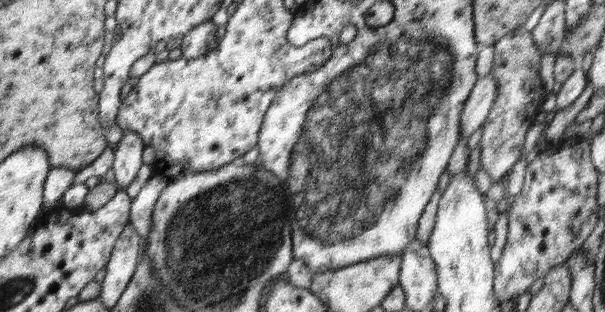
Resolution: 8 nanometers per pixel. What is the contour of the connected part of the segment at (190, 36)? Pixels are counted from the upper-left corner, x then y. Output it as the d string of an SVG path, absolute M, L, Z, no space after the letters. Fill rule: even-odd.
M207 21L187 32L180 47L183 52L182 57L186 60L195 60L214 51L218 46L215 36L216 29L217 26L213 21Z

